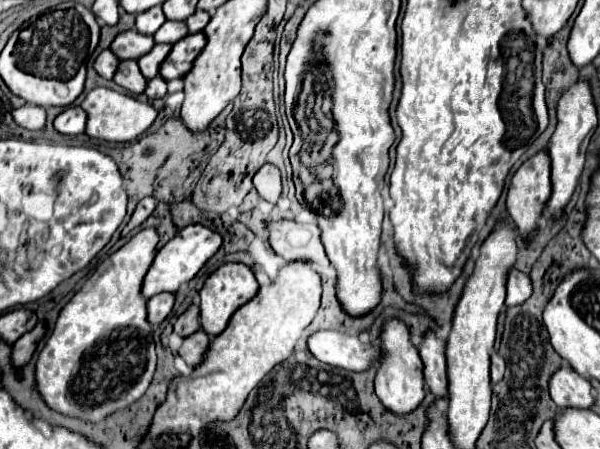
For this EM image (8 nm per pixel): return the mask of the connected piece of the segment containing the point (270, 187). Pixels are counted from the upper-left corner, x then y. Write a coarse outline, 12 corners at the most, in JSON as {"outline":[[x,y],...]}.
{"outline":[[264,164],[254,178],[258,194],[276,204],[282,194],[280,170]]}

